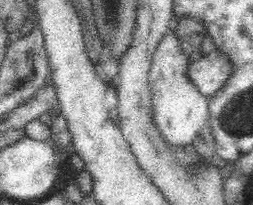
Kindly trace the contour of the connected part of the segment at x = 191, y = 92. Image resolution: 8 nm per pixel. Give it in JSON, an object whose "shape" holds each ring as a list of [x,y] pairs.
{"shape":[[[169,32],[162,38],[161,44],[157,47],[153,57],[153,64],[149,71],[150,93],[152,96],[153,119],[162,135],[162,138],[170,146],[186,146],[193,144],[198,138],[198,134],[208,125],[208,100],[209,98],[200,95],[200,92],[190,77],[186,75],[188,70],[188,53],[182,53],[178,35],[176,32]]]}

